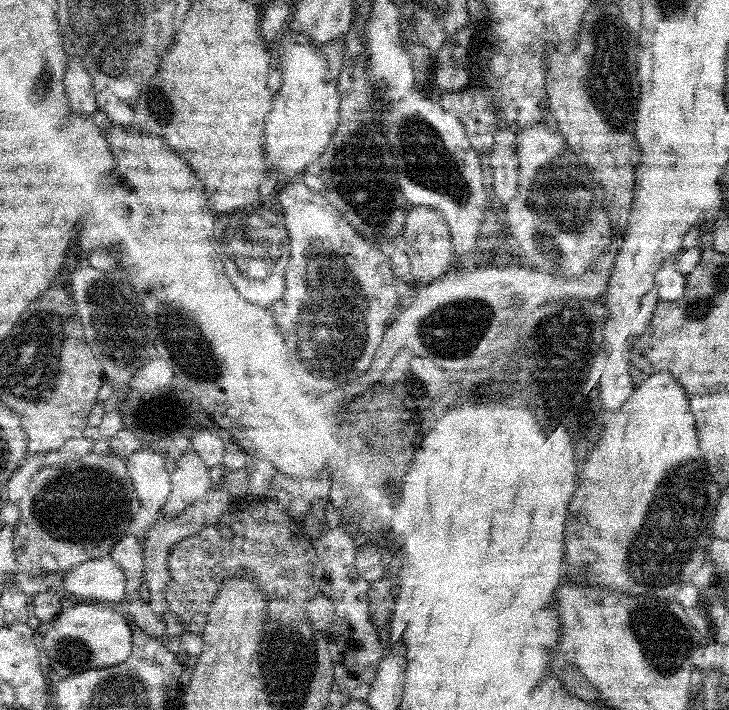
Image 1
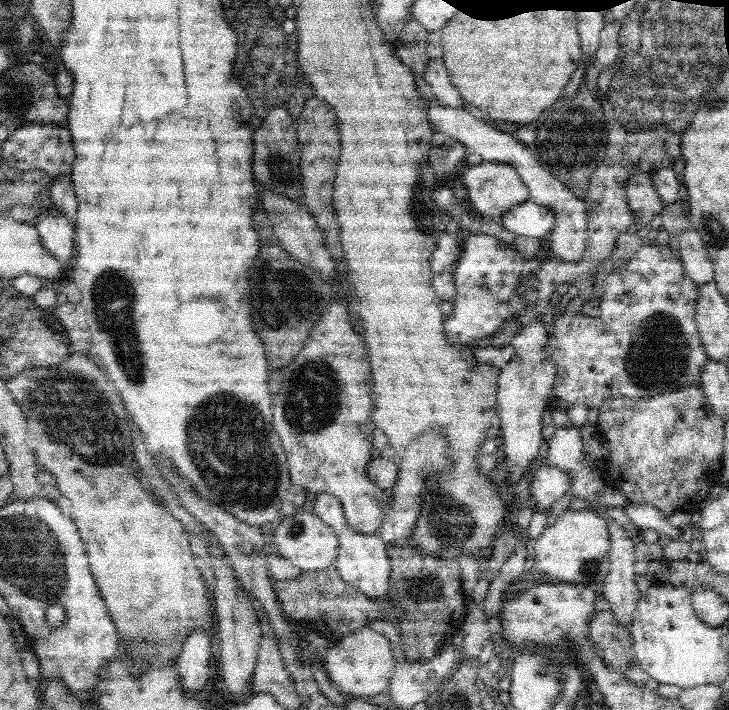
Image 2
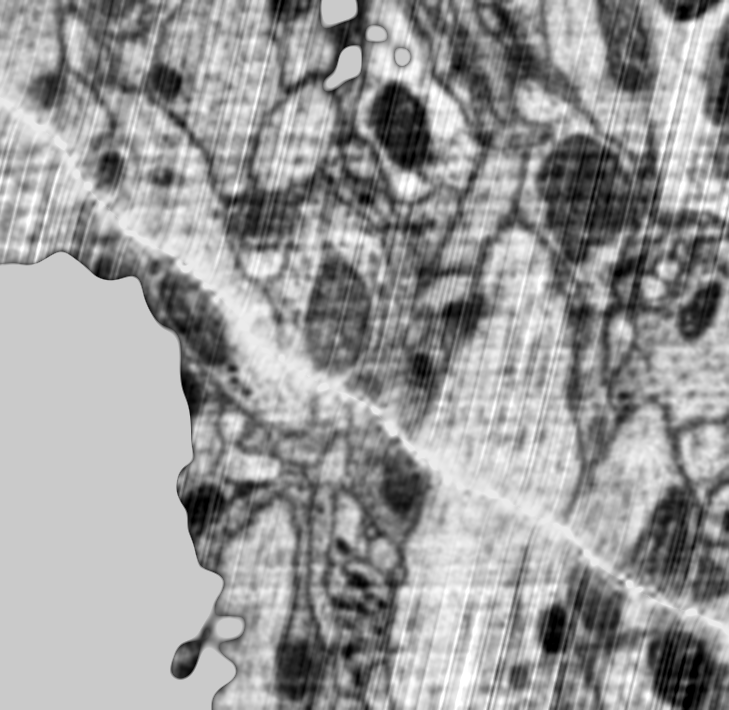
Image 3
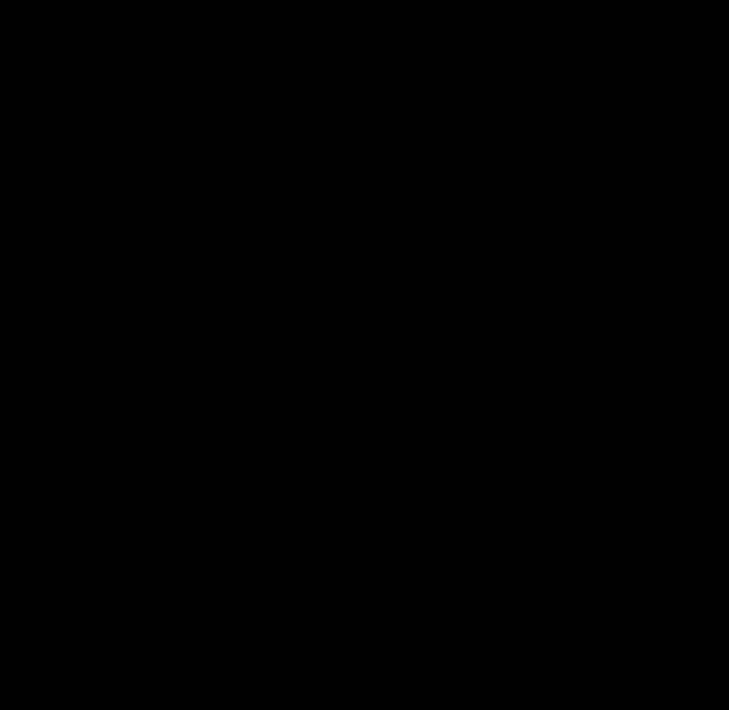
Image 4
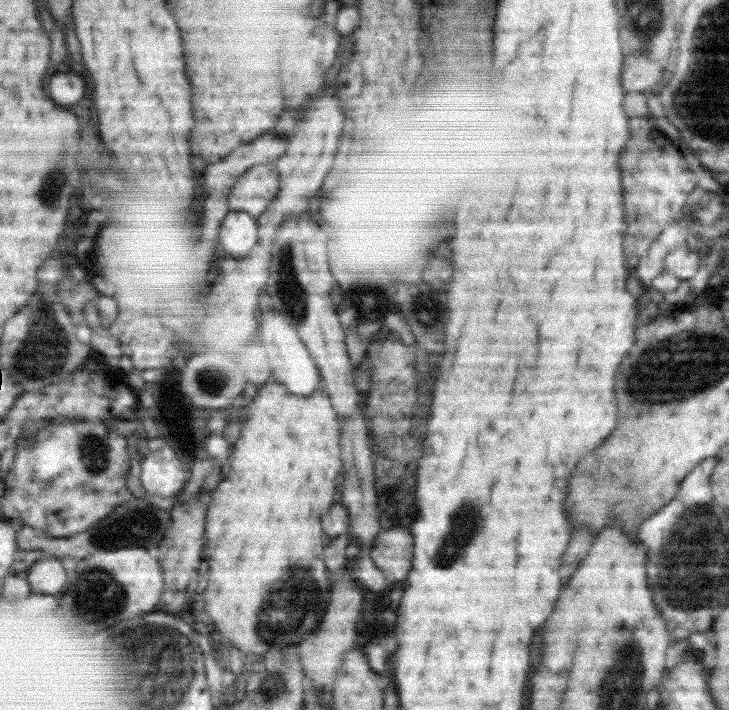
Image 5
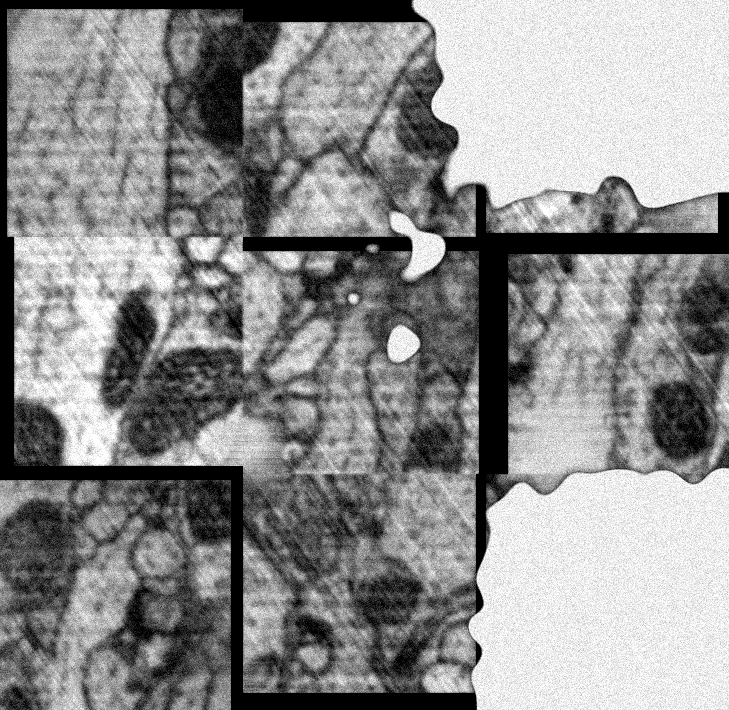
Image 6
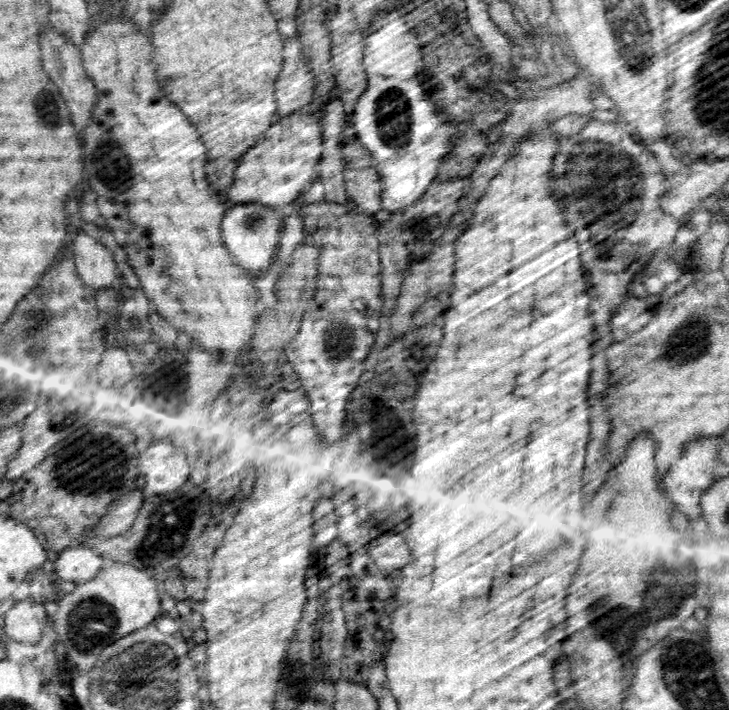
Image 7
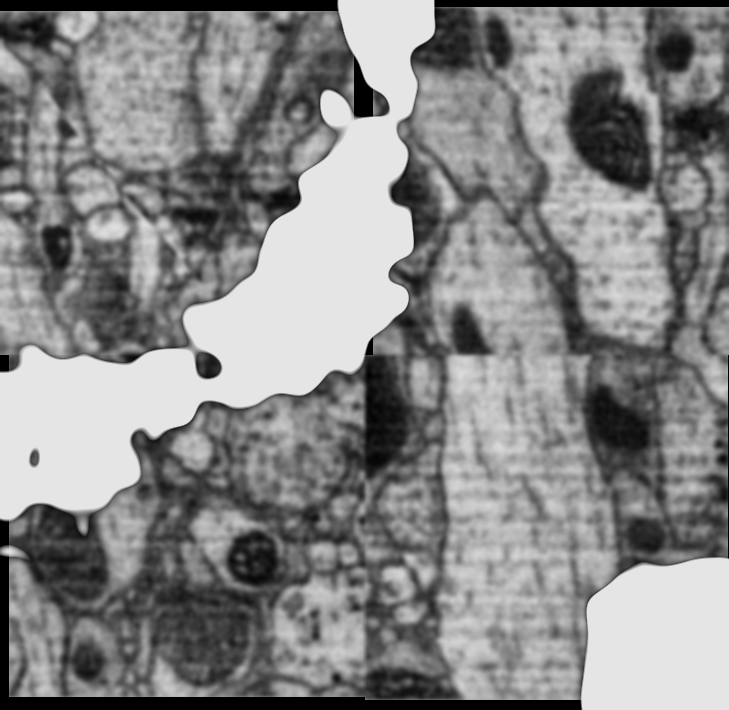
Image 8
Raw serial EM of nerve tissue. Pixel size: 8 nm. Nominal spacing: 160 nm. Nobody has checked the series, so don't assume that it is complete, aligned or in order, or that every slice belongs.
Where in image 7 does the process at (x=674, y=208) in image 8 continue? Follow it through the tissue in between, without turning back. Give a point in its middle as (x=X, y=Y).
(x=391, y=552)

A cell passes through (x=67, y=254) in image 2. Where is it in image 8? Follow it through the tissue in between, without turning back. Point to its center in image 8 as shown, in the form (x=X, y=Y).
(x=395, y=584)

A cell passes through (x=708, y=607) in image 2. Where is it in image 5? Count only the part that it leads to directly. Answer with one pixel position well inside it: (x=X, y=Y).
(x=48, y=577)

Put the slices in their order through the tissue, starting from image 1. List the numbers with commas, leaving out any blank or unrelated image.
1, 3, 7, 5, 8, 6, 2

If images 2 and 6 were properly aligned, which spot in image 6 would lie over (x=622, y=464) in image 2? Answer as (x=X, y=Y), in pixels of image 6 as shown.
(x=580, y=223)

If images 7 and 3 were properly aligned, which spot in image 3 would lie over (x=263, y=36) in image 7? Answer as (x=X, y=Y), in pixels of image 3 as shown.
(x=264, y=32)

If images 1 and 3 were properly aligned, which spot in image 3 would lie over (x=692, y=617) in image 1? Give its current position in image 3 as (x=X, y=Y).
(x=700, y=637)

